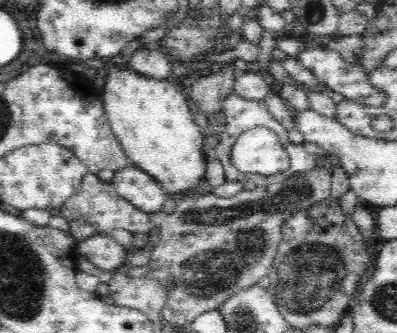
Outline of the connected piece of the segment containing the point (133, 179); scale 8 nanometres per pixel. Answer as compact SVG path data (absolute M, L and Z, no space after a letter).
M130 164L113 174L116 193L141 212L158 212L169 196L154 177Z

